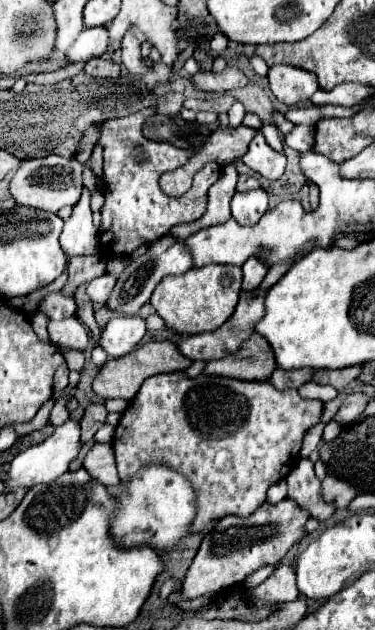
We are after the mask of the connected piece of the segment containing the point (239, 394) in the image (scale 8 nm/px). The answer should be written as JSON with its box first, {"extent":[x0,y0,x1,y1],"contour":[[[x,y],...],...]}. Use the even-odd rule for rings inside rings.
{"extent":[113,371,321,533],"contour":[[[183,371],[153,375],[141,385],[135,399],[121,413],[121,421],[115,429],[113,449],[119,477],[127,483],[139,467],[151,463],[167,465],[185,475],[197,493],[197,517],[193,519],[191,533],[203,531],[205,525],[211,525],[229,513],[249,517],[265,503],[267,489],[285,479],[297,465],[303,435],[321,421],[321,411],[321,401],[305,401],[299,397],[297,389],[279,391],[267,381],[241,381],[205,373],[187,377]],[[217,453],[221,453],[221,463],[215,463]]]}

